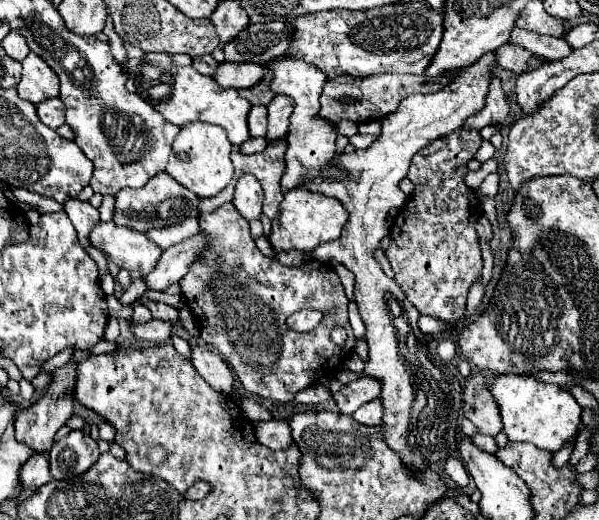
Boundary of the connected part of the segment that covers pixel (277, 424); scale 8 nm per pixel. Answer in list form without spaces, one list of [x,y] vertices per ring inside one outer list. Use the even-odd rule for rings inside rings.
[[[269,420],[269,422],[259,424],[257,440],[271,450],[285,450],[293,444],[291,428],[283,420]]]

